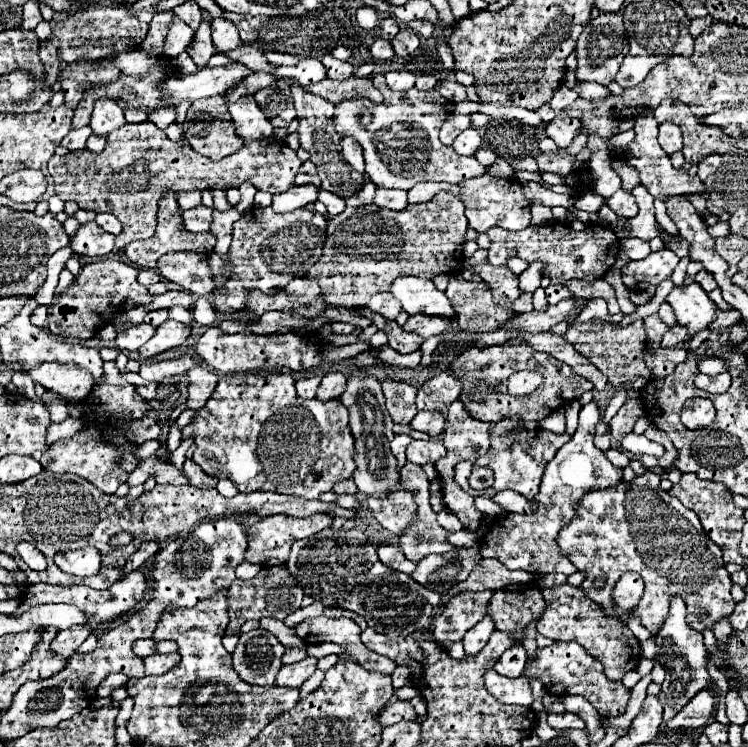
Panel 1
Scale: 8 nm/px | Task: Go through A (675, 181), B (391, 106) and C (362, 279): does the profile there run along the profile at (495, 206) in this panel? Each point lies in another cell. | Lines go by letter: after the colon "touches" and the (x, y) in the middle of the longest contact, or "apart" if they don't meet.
A: apart
B: touches (472, 178)
C: touches (464, 210)

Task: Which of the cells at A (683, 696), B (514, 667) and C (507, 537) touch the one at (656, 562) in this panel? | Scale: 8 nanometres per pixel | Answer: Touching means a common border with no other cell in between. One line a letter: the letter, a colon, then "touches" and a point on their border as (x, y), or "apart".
A: touches (685, 615)
B: apart
C: touches (575, 517)

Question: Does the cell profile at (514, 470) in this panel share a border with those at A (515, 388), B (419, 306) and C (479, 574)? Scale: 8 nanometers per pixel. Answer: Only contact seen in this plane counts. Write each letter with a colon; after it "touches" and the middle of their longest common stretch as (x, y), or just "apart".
A: apart
B: apart
C: apart

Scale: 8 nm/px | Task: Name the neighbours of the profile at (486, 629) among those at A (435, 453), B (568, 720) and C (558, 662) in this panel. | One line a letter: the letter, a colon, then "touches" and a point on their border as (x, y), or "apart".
A: apart
B: apart
C: apart

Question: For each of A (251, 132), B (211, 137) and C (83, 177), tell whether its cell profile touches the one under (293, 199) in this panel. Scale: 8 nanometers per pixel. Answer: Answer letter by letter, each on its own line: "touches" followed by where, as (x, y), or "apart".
A: apart
B: apart
C: touches (285, 191)

